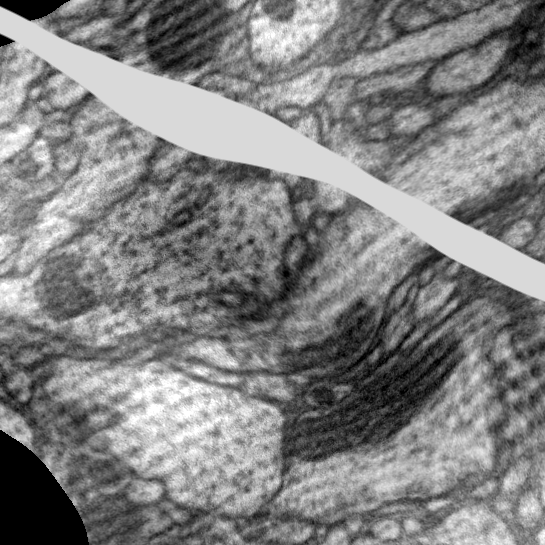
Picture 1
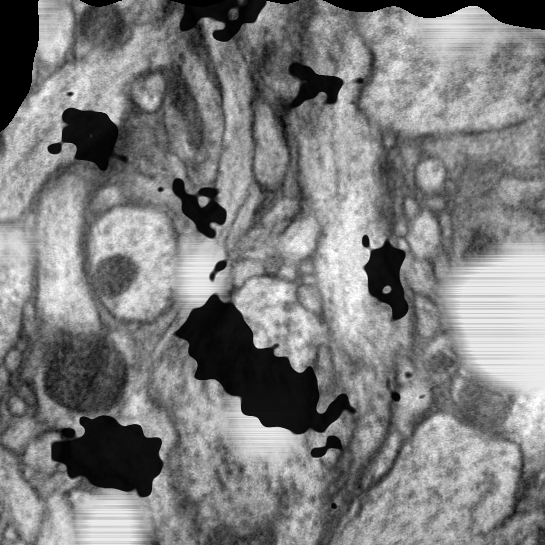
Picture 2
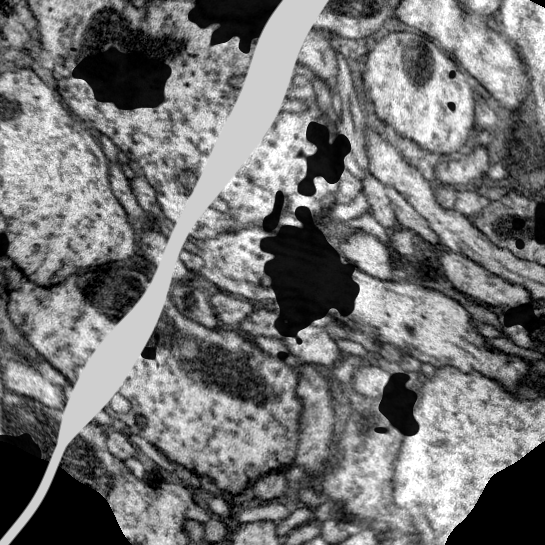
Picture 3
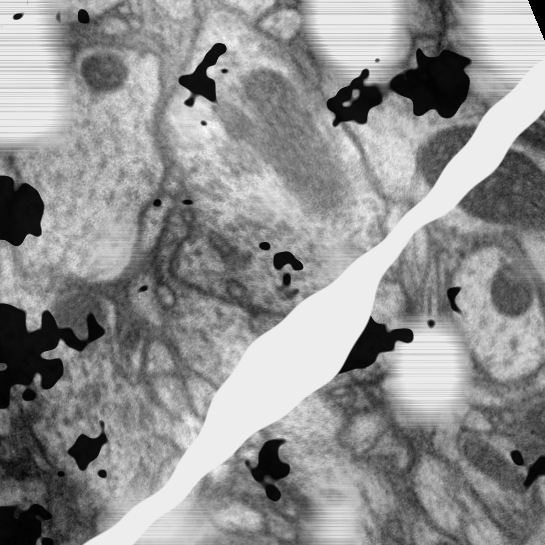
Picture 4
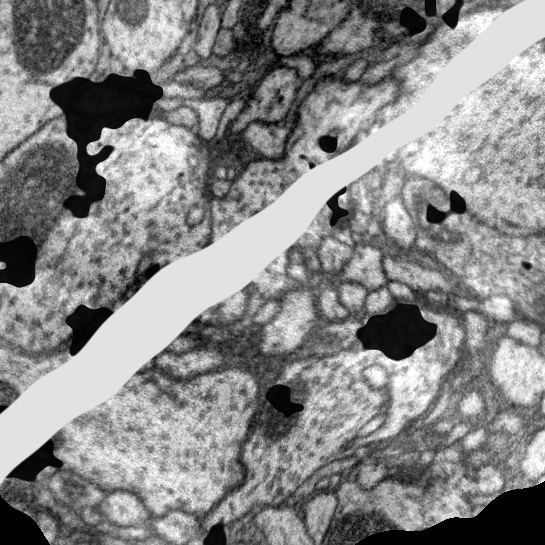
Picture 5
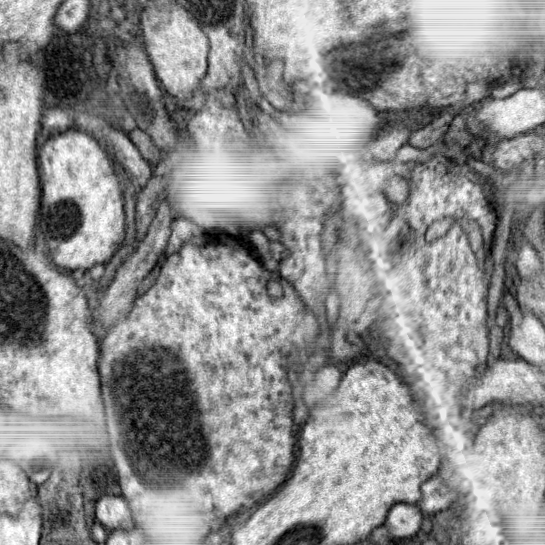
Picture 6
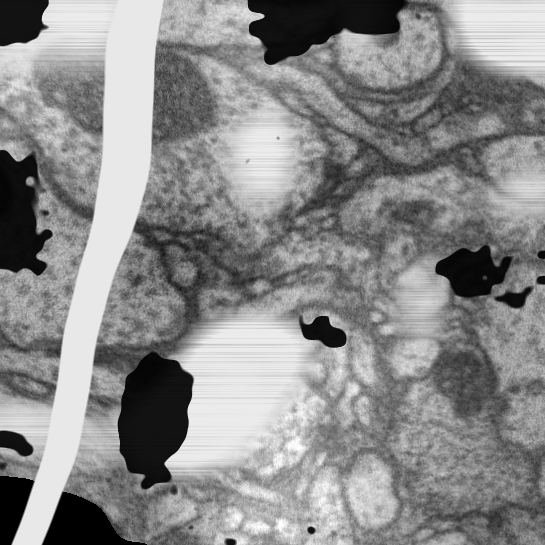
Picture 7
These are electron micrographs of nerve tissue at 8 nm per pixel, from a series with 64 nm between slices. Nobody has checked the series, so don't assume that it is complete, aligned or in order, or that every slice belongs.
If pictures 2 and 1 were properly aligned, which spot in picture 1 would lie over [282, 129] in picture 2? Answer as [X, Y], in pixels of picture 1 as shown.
[507, 62]

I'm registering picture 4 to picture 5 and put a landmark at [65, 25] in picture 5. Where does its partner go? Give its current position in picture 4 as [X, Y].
[492, 199]

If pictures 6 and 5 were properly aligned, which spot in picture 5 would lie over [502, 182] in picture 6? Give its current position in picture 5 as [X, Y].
[433, 419]

